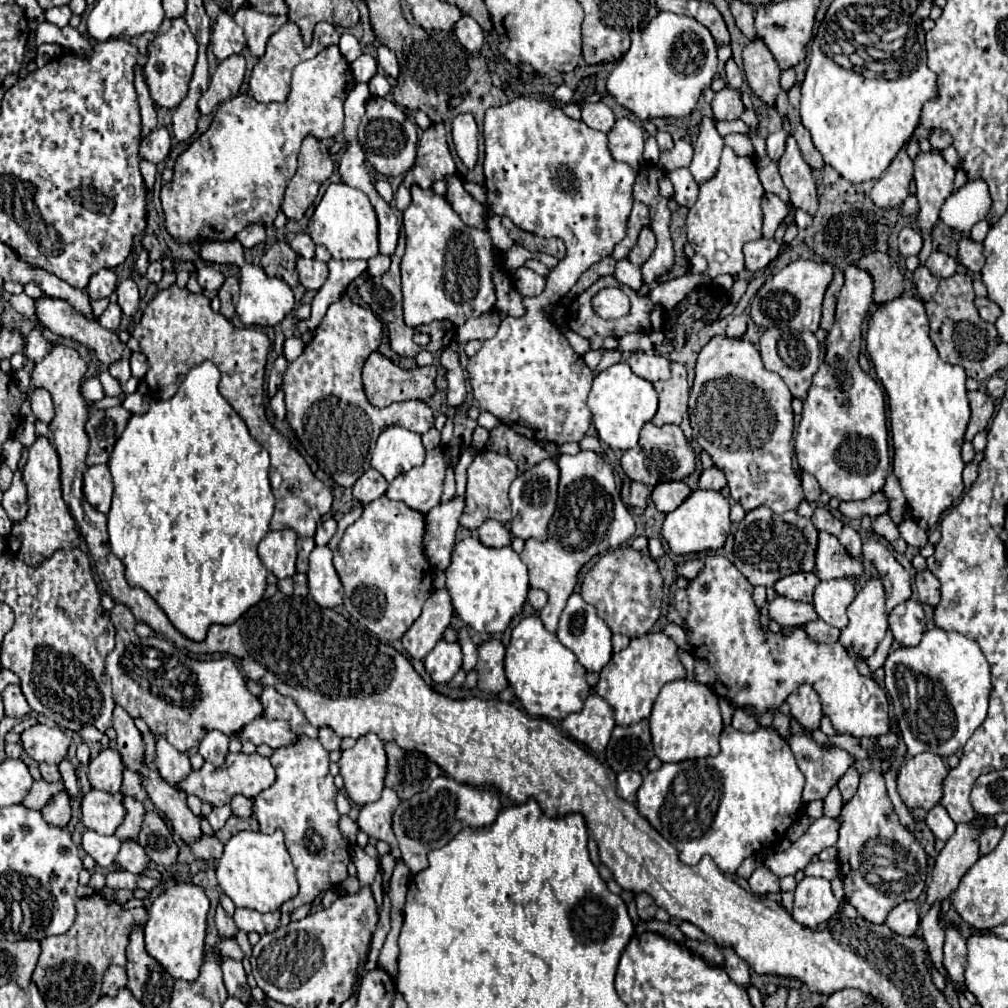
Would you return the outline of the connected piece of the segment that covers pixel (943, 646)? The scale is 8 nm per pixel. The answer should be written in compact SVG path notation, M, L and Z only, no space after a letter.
M935 627L923 633L917 647L899 647L889 653L883 667L885 689L911 757L925 751L941 757L957 753L987 717L991 673L973 639Z

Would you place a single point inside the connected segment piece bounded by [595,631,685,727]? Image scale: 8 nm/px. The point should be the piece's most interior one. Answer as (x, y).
(631, 682)

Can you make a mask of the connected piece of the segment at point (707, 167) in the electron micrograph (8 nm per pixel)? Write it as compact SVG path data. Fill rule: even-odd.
M703 119L699 125L699 137L695 143L695 155L691 161L691 175L697 185L707 183L711 175L715 175L719 167L719 157L723 151L723 139L719 137L713 119Z

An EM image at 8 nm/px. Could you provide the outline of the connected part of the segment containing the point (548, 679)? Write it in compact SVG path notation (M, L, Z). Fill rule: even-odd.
M537 615L521 619L511 633L511 643L505 655L505 675L515 697L523 709L533 717L565 719L567 715L581 711L591 687L585 681L585 669L575 655L563 647L555 633L549 633Z

